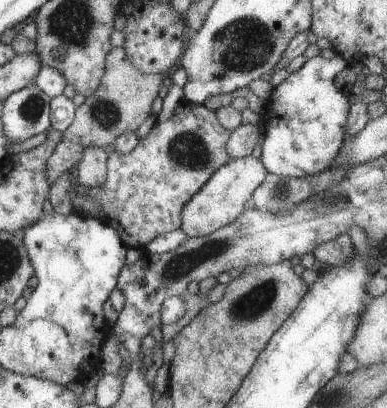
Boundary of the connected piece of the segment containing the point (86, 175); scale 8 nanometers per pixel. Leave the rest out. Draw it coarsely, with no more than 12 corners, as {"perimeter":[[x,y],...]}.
{"perimeter":[[85,146],[74,181],[97,187],[106,180],[108,155]]}

